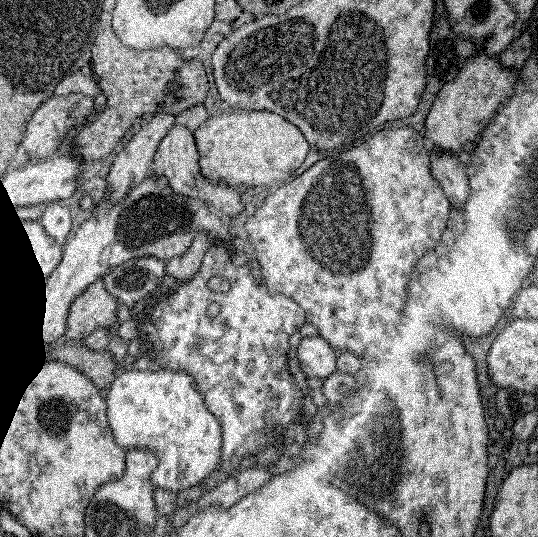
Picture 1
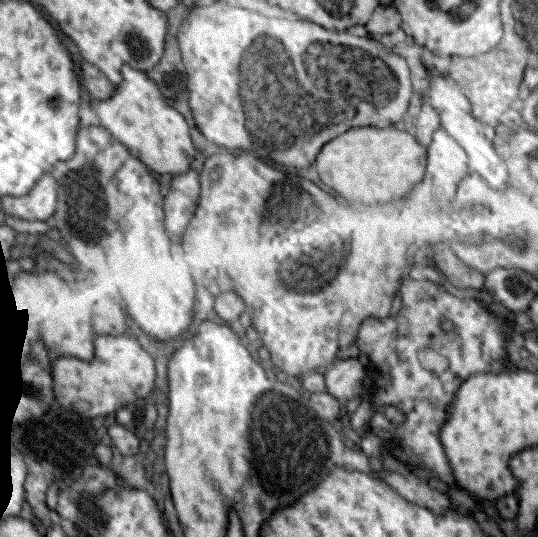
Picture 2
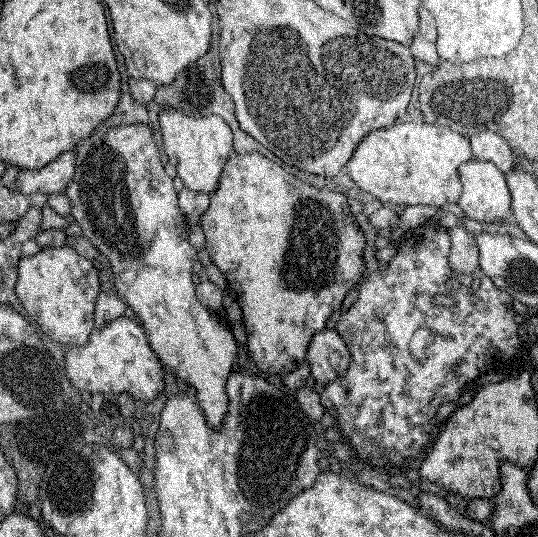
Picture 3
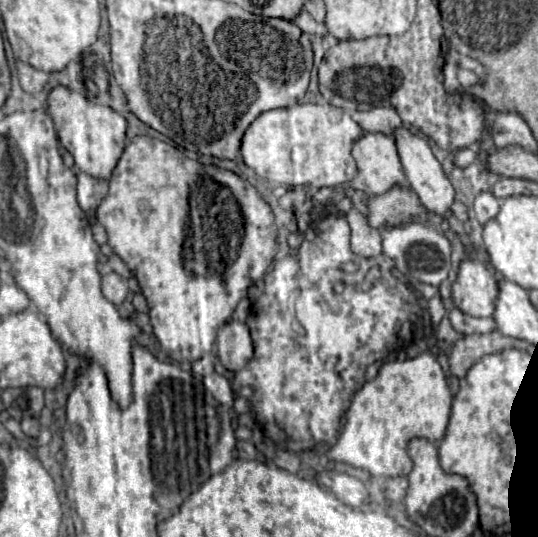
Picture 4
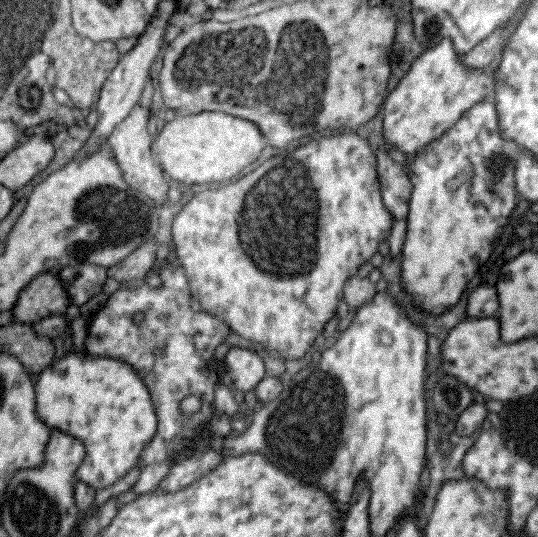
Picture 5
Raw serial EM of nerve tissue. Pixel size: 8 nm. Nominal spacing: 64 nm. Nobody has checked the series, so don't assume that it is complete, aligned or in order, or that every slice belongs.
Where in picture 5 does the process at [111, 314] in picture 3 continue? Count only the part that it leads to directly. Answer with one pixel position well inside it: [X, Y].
[483, 303]

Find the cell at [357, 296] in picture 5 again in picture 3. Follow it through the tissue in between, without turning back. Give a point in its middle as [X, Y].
[208, 295]

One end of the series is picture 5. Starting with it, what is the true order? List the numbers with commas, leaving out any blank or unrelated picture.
5, 2, 1, 4, 3

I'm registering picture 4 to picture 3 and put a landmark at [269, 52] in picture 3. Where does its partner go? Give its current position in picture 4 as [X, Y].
[164, 41]

